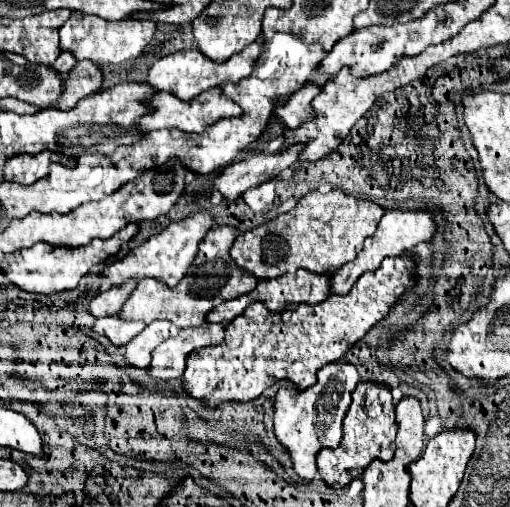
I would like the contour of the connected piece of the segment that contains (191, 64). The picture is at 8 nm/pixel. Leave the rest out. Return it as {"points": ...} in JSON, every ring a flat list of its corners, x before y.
{"points":[[261,39,251,43,241,53,231,55,231,59,227,59,227,63,211,63,211,59,207,59,207,55,203,55,199,49,175,51,175,53,165,55,163,59,159,59,151,65,147,81,157,91,167,91,167,93,177,95,183,101,191,101,195,95,199,95,199,93,203,93,211,87,217,87,217,85,223,85,223,83,237,83,239,79,251,75,251,71,255,69,255,59,259,59,259,51,263,51,263,41]]}

